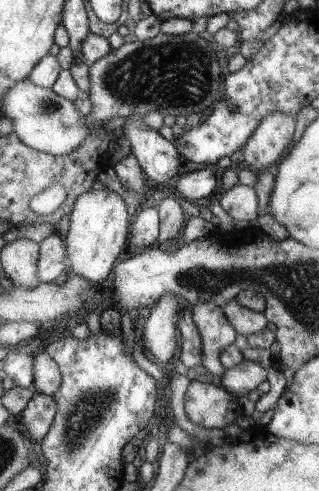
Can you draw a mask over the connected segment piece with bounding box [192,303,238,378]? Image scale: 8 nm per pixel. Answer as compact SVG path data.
M216 304L194 305L192 314L203 339L202 365L221 378L226 370L219 360L221 351L235 344L238 334Z

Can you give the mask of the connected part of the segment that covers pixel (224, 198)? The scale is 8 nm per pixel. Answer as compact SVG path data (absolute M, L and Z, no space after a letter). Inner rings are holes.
M238 183L220 196L224 211L239 225L254 225L259 216L259 201L254 188Z

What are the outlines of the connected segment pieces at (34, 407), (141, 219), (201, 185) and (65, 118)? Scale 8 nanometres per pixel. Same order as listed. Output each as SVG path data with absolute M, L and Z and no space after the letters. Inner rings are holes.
M34 392L33 399L19 416L20 422L32 438L42 441L52 425L56 412L56 402L52 396Z
M151 204L140 207L131 227L130 247L128 255L140 253L142 250L156 246L161 233L161 216L156 206Z
M210 168L178 177L178 182L172 184L170 189L185 200L199 200L212 196L219 183L218 177Z
M32 81L16 82L1 101L1 116L12 121L12 134L25 146L53 156L73 152L89 134L85 117L74 102L57 96L52 88L41 88Z

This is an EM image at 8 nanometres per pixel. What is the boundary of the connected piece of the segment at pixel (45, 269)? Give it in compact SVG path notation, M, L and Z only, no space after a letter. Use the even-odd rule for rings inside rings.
M55 232L39 243L39 262L37 265L41 283L55 283L64 274L67 262L65 240Z

